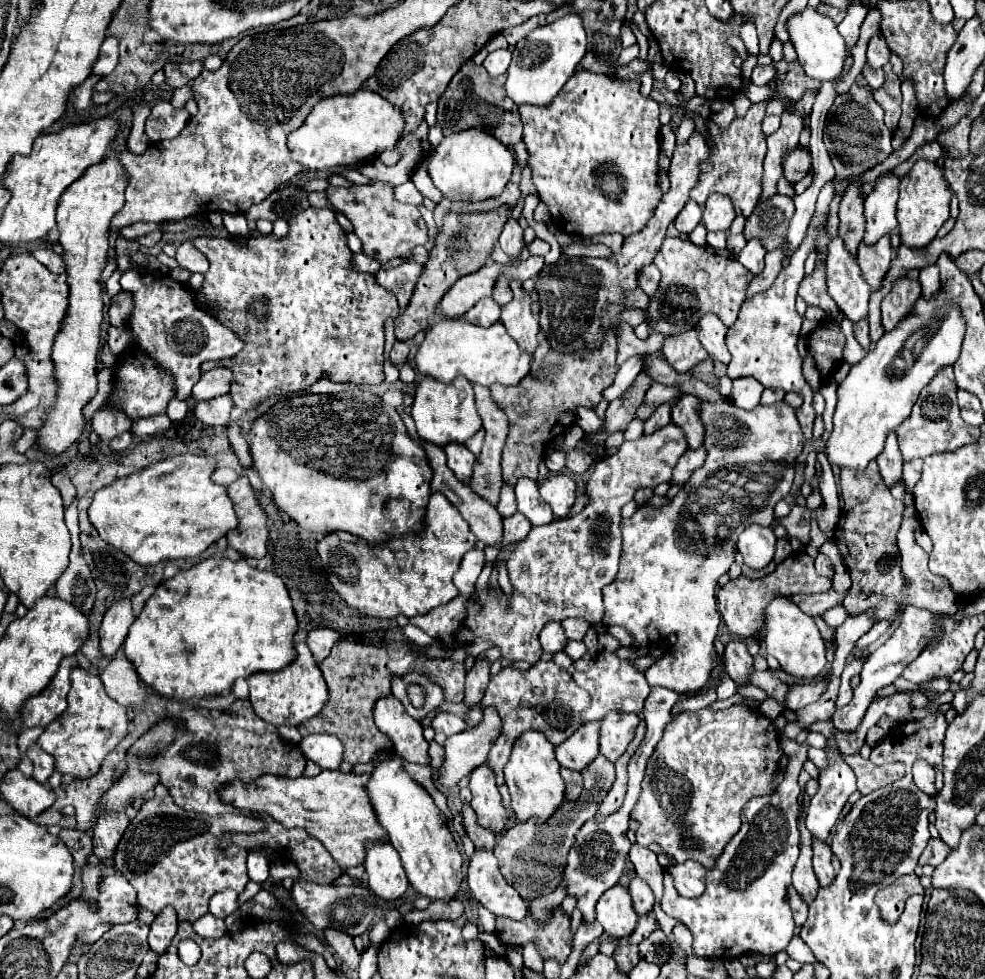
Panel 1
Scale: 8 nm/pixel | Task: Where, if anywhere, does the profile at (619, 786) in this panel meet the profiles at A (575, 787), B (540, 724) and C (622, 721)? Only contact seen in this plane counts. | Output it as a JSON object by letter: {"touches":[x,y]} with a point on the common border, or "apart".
{"A":"apart","B":"apart","C":{"touches":[629,742]}}

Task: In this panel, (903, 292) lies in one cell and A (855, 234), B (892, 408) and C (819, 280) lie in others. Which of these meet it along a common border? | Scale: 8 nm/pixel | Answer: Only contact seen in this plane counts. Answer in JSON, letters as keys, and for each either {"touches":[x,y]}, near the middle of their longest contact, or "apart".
{"A":"apart","B":{"touches":[906,314]},"C":"apart"}

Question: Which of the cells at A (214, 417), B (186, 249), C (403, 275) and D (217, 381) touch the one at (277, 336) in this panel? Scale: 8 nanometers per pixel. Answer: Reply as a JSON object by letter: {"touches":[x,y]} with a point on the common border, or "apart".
{"A":{"touches":[231,399]},"B":{"touches":[203,254]},"C":{"touches":[388,290]},"D":{"touches":[226,369]}}

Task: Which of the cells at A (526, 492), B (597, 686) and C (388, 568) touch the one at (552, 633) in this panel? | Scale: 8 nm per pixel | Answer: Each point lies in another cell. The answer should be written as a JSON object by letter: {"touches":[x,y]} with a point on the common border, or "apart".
{"A":"apart","B":"apart","C":"apart"}

